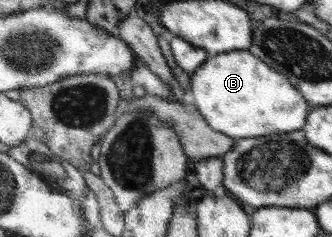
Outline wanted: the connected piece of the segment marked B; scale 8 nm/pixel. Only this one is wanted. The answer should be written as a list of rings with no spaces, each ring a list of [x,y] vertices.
[[[247,50],[209,55],[191,74],[190,91],[206,123],[235,139],[300,130],[309,117],[305,97],[289,79]]]

